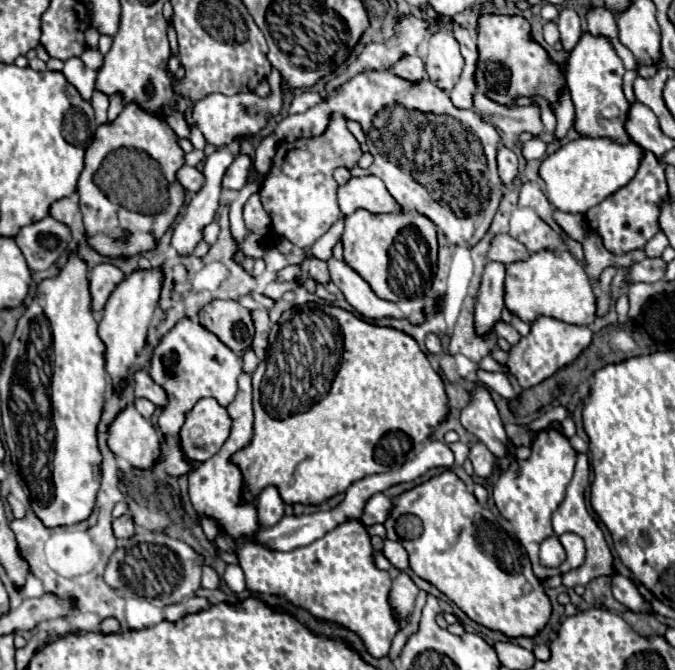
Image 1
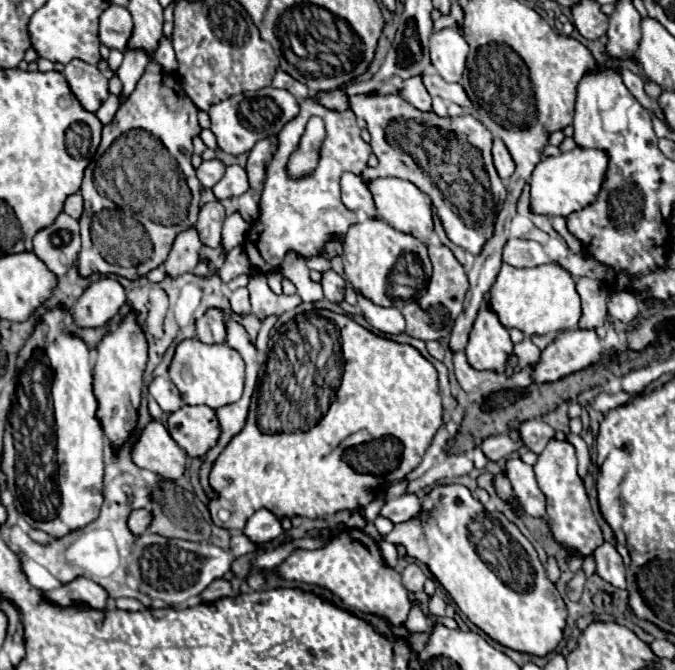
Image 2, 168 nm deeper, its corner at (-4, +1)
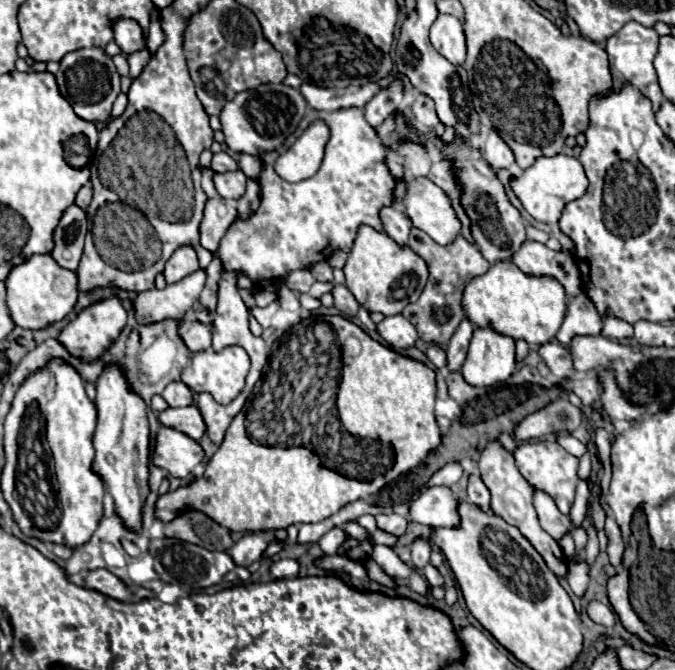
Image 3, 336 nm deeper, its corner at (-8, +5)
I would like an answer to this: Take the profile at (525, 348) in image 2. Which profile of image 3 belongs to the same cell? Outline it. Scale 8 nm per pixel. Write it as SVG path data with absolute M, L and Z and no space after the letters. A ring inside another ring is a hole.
M548 342L548 344L540 346L538 352L554 376L560 379L573 377L572 357L566 346L556 344L556 342Z

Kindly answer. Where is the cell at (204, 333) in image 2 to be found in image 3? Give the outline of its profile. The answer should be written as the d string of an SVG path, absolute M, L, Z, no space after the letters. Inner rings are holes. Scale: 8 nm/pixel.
M184 318L180 324L178 324L178 336L182 338L182 342L186 344L186 348L194 354L194 352L200 352L200 350L208 350L210 348L210 330L200 324L198 320L194 318Z

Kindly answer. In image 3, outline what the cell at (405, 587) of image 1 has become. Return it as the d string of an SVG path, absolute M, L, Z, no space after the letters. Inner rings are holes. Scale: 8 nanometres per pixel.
M416 538L412 542L412 564L416 568L424 568L430 560L430 550L432 550L432 544L428 538Z

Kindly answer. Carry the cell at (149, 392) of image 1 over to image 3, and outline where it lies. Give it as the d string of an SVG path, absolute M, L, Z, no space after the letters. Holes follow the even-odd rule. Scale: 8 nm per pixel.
M170 382L164 392L162 398L170 404L170 406L192 406L194 404L194 396L190 392L190 388L184 382Z

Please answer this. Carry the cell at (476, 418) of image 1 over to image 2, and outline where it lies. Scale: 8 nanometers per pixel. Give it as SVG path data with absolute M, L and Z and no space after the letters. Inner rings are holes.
M508 458L504 472L508 474L512 488L516 490L516 498L520 500L522 508L530 516L544 516L546 502L544 502L544 494L540 492L538 484L536 484L534 468L528 466L526 462L522 462L520 458Z

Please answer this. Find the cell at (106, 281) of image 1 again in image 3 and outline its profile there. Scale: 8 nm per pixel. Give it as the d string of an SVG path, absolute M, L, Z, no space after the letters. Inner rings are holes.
M108 298L104 302L98 302L78 314L76 320L72 320L58 336L58 342L76 358L82 362L96 362L102 358L102 354L112 346L112 342L120 336L122 328L126 326L126 310L118 298Z

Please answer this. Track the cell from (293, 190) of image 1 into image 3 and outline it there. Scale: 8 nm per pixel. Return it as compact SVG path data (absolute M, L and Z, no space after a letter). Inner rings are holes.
M344 108L336 112L306 110L296 132L282 148L262 156L260 208L246 220L238 218L216 250L226 272L248 276L254 284L280 280L284 274L300 268L312 268L320 260L328 260L334 250L350 252L356 232L362 224L382 232L380 208L394 204L396 180L384 164L388 148L382 144L374 126L364 118L362 108ZM316 120L324 120L330 128L330 138L324 148L324 160L312 178L296 184L282 180L276 170L276 158L288 150L294 140Z

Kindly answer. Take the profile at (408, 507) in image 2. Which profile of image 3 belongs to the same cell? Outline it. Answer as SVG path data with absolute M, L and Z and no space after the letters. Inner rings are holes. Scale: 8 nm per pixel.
M446 486L426 488L420 498L410 506L408 518L432 528L448 528L458 526L460 516L456 514L458 498Z

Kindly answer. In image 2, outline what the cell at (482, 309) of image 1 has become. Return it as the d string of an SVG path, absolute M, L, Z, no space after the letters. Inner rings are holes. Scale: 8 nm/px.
M488 298L478 312L470 340L466 346L466 356L470 366L478 370L502 372L508 356L512 354L512 340L508 330L496 318L496 312L488 306Z

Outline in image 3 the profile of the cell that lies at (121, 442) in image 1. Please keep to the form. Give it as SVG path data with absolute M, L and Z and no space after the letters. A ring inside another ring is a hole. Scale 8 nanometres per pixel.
M162 426L156 438L154 464L168 470L176 478L186 478L196 464L204 460L202 446L186 434Z

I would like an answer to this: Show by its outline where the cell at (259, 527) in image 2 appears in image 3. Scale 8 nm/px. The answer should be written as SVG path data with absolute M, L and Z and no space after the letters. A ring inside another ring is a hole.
M248 532L244 534L232 548L232 562L236 562L236 566L250 566L252 562L260 560L262 552L266 550L266 546L270 544L272 536L264 534L264 532Z

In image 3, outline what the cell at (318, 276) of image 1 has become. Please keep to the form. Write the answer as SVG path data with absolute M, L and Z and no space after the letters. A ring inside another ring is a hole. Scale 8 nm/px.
M336 284L336 288L332 290L332 296L334 296L334 306L344 314L344 316L356 316L358 314L358 308L360 304L356 302L356 298L352 296L352 292L346 288L346 286L340 286Z

